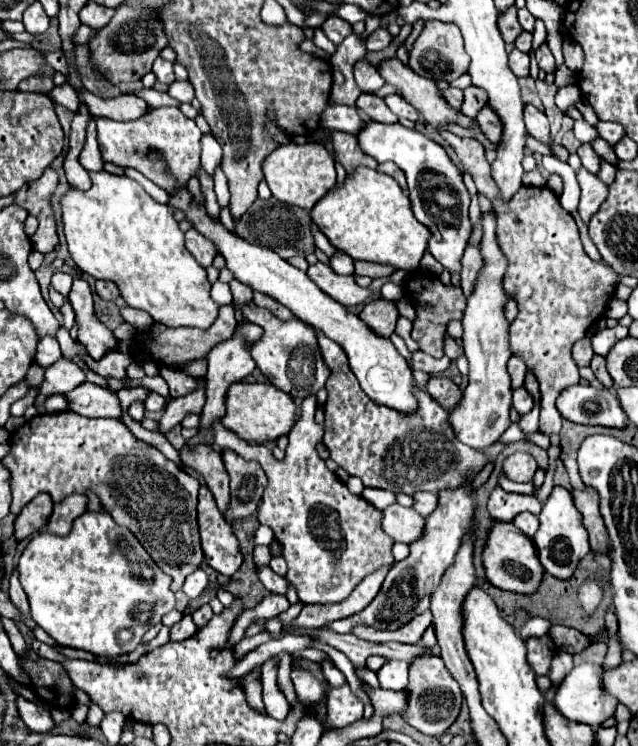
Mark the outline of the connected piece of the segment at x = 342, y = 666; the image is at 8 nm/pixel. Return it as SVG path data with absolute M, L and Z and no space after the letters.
M319 641L314 642L314 644L312 644L312 646L310 647L322 650L330 656L335 666L344 674L352 692L364 704L363 718L367 720L370 719L373 714L373 707L371 701L368 695L362 690L360 680L357 677L355 669L350 660L348 660L348 658L342 652Z

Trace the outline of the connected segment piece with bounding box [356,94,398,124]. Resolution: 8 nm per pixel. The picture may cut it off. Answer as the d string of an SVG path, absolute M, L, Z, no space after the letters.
M360 94L360 98L356 100L356 106L360 110L364 110L368 114L368 118L374 122L382 122L382 124L398 122L398 118L388 110L384 100L376 94Z

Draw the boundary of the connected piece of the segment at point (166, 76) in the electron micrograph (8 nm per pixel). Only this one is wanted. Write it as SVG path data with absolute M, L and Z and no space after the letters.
M156 58L154 60L154 66L152 66L152 72L156 74L156 78L162 82L162 84L172 84L174 82L174 70L172 70L172 62L168 60L162 60L162 58Z

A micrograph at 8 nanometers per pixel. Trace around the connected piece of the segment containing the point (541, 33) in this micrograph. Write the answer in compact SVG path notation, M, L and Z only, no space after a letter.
M536 19L535 29L532 35L533 35L532 48L530 51L535 52L538 49L538 46L540 46L540 44L542 44L542 42L545 41L547 36L546 28L542 20Z

